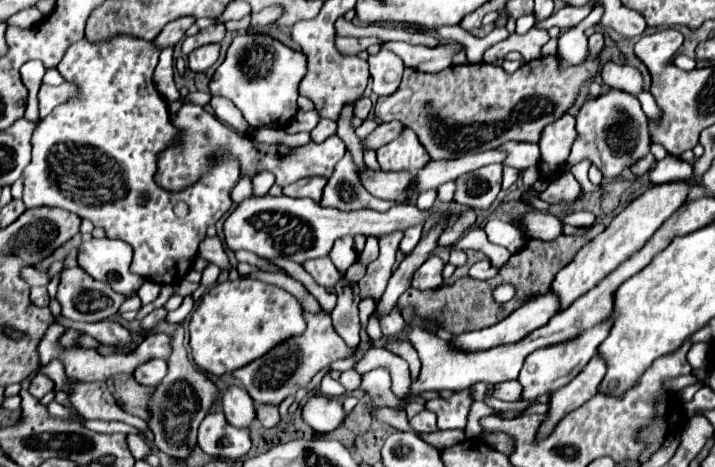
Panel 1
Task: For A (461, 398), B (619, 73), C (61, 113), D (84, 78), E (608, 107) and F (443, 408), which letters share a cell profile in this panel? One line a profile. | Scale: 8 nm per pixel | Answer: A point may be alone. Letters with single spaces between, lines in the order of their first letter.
A F
B
C D
E

